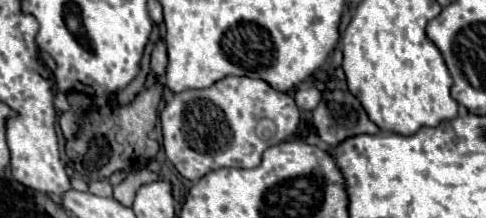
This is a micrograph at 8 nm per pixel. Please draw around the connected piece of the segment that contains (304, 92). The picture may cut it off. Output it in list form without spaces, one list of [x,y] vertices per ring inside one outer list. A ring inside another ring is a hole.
[[[299,86],[295,92],[295,102],[299,110],[313,110],[321,100],[321,92],[313,86]]]

